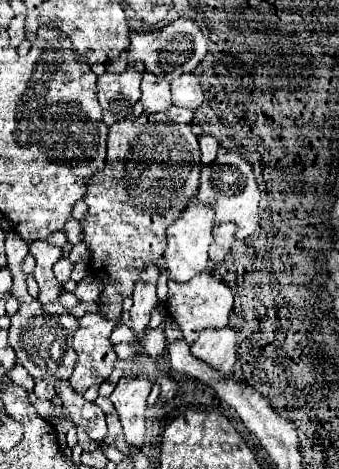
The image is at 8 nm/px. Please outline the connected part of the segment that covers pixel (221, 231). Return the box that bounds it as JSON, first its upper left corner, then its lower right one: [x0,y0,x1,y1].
[209,225,235,263]

